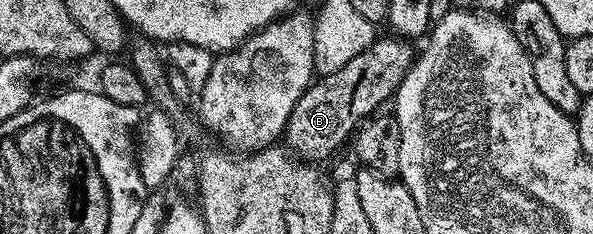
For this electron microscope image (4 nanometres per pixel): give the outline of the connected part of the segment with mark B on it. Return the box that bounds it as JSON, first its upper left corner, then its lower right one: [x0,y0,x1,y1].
[284,34,416,162]

